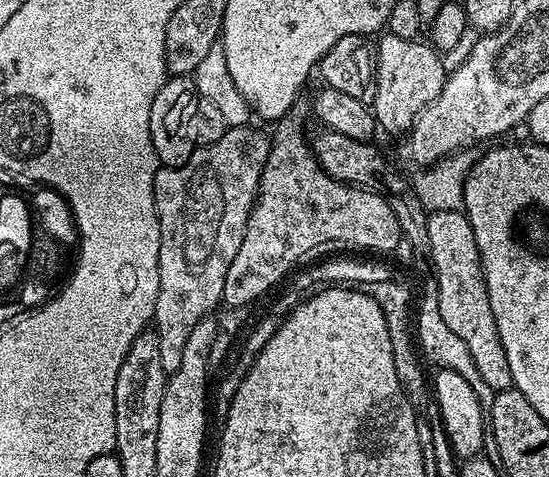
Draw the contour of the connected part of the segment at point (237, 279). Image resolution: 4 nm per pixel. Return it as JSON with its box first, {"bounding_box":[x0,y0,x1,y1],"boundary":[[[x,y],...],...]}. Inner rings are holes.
{"bounding_box":[222,120,401,306],"boundary":[[[284,120],[278,126],[280,129],[276,131],[275,137],[273,133],[270,138],[271,150],[259,180],[259,196],[255,199],[255,206],[251,208],[241,248],[237,250],[233,263],[229,263],[229,272],[225,275],[222,300],[224,306],[250,306],[251,301],[257,300],[262,293],[267,293],[272,288],[271,293],[300,264],[298,261],[306,253],[321,248],[326,241],[332,241],[335,245],[352,245],[355,249],[372,249],[375,253],[398,250],[401,234],[390,200],[382,192],[370,193],[370,188],[356,184],[346,185],[344,181],[330,177],[320,167],[319,160],[315,157],[308,138],[307,141],[303,138],[298,123],[291,120]]]}

